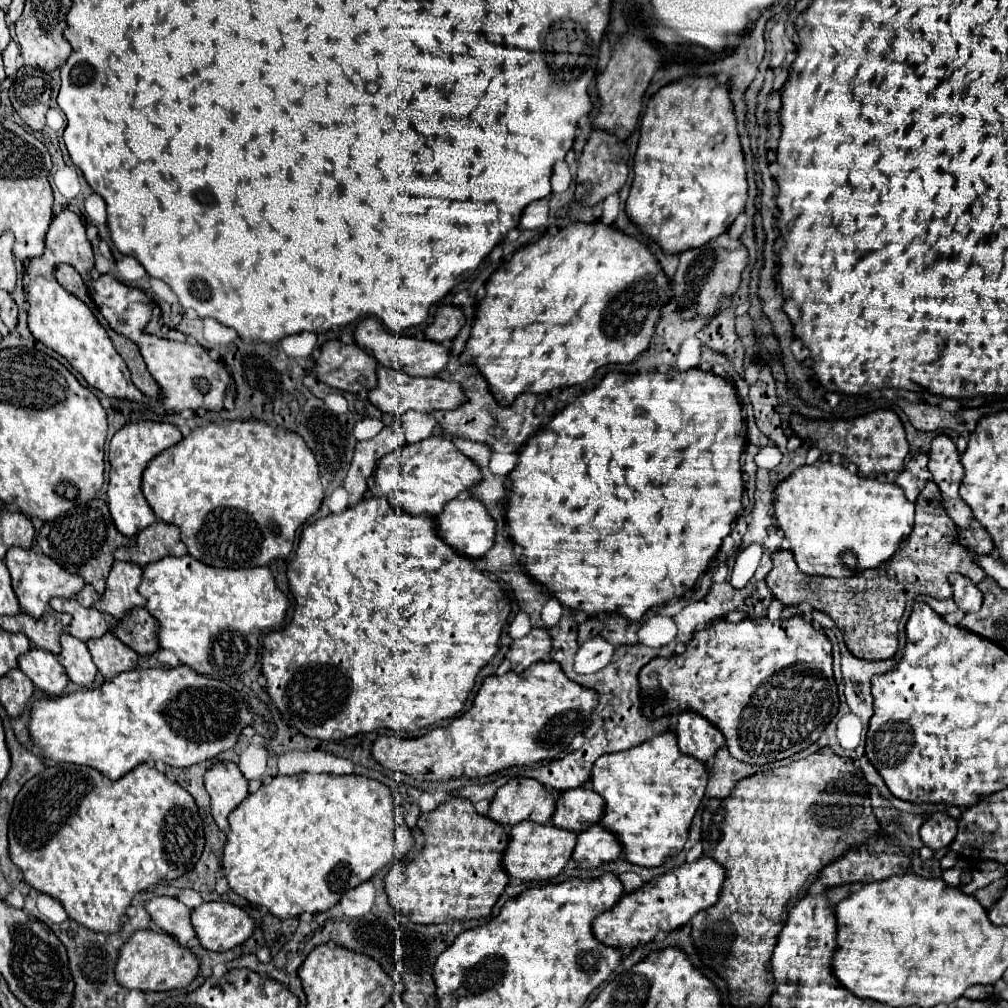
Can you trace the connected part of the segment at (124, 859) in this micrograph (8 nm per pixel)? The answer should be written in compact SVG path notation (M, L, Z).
M56 763L56 765L46 767L40 775L26 781L22 791L14 799L14 807L12 807L12 813L10 813L8 839L10 839L10 857L20 867L20 871L24 873L26 883L32 885L36 891L58 899L62 903L62 907L66 909L68 917L72 917L82 927L92 929L92 931L102 931L102 933L120 931L122 929L122 919L126 919L126 909L130 907L136 893L140 893L144 889L150 889L152 885L160 883L162 879L176 879L176 877L192 871L196 861L202 855L202 849L204 849L204 831L202 831L202 821L200 821L198 807L196 807L194 799L178 783L170 781L156 767L148 767L148 765L138 765L134 771L126 773L118 781L106 779L106 775L102 775L94 767L82 767L82 765L74 765L74 763Z

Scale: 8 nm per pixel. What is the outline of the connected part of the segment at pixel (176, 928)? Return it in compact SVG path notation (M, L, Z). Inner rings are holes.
M152 897L146 903L146 911L152 915L152 921L166 933L178 939L180 945L196 939L194 927L190 923L192 909L186 907L176 897Z

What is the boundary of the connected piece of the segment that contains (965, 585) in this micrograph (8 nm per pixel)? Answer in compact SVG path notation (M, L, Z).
M950 573L948 581L954 589L952 599L960 609L978 611L982 607L982 591L978 591L978 587L970 579L966 579L964 575L958 575L958 573Z

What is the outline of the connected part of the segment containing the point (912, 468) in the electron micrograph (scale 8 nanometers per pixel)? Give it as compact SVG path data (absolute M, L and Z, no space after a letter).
M916 453L906 461L906 467L896 475L894 483L898 483L904 489L906 499L916 501L918 493L922 491L924 483L930 479L928 471L928 455L926 453Z

